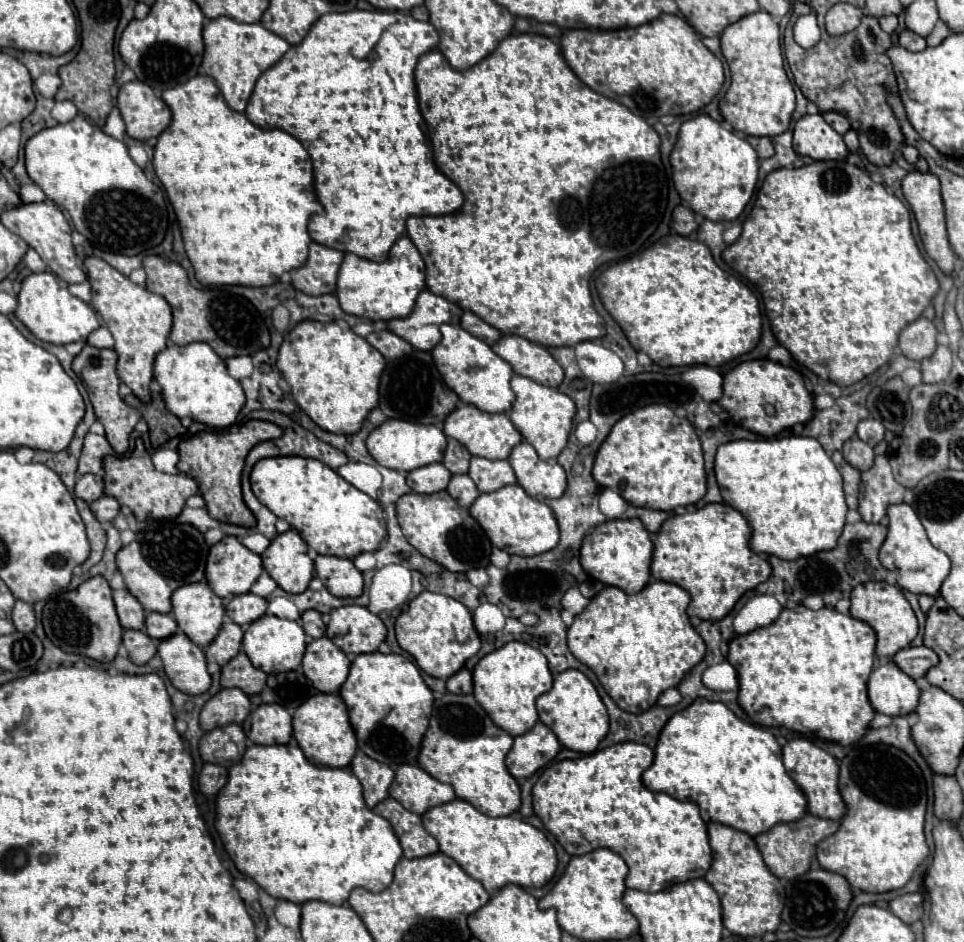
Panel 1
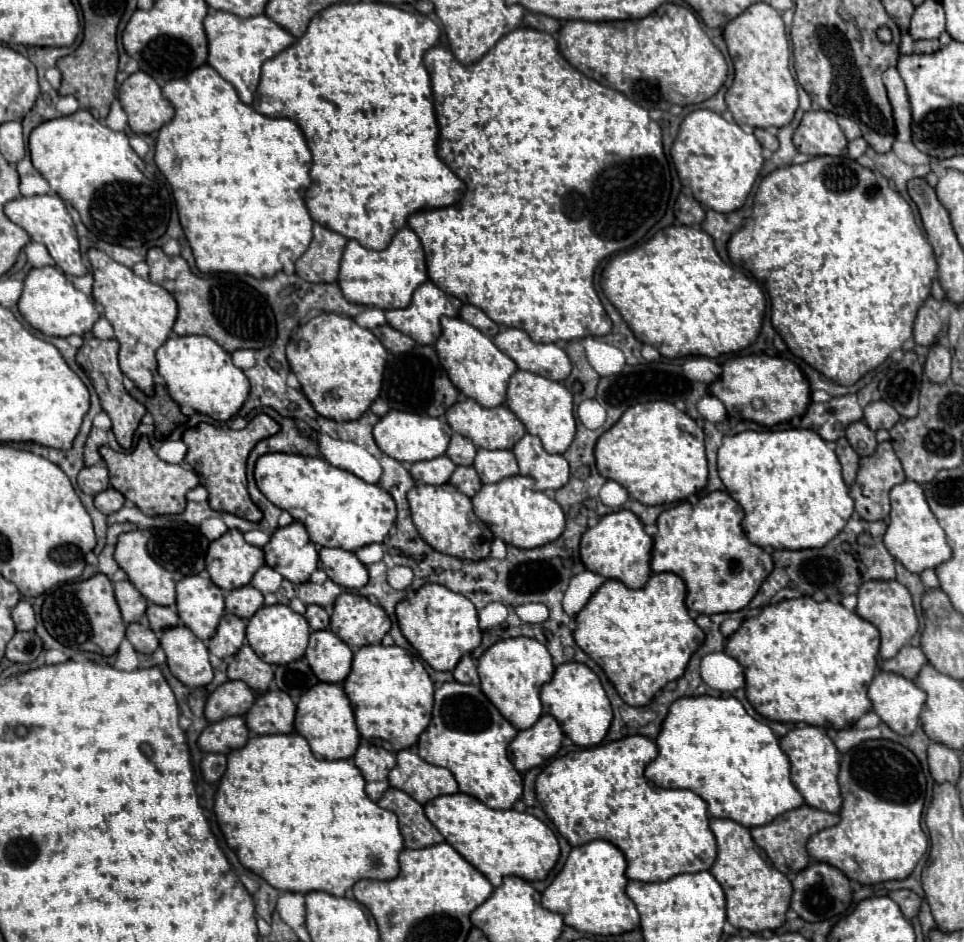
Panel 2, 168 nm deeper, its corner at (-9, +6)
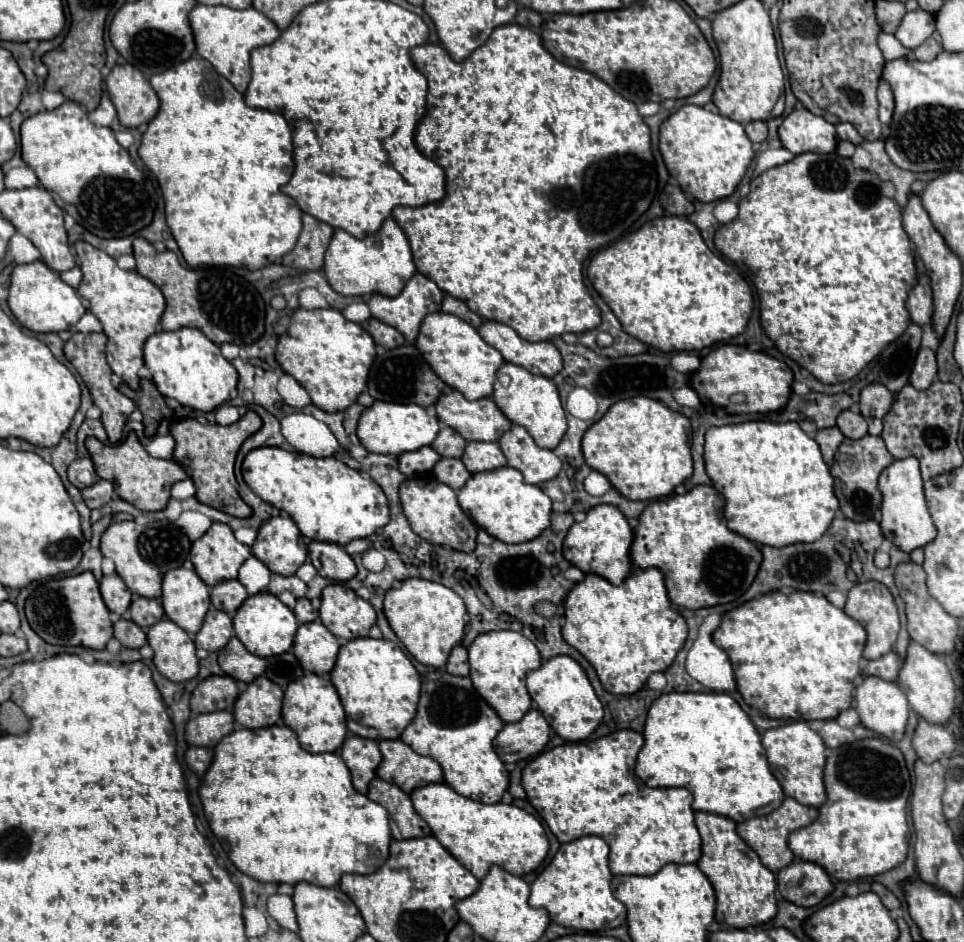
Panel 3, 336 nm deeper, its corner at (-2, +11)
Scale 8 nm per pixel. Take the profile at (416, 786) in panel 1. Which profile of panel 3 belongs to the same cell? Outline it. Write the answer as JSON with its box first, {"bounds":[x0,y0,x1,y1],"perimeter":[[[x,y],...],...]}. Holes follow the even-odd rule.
{"bounds":[377,740,443,794],"perimeter":[[[381,740],[379,742],[383,762],[377,768],[377,776],[397,784],[403,792],[411,794],[415,788],[435,784],[443,780],[443,770],[431,756],[421,756],[413,752],[401,740]]]}

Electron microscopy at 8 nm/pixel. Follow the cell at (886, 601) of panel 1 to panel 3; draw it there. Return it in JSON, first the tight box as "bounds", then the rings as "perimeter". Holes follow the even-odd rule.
{"bounds":[845,580,899,660],"perimeter":[[[867,580],[867,582],[859,582],[855,584],[849,594],[847,594],[847,604],[845,604],[845,614],[851,616],[853,620],[861,622],[867,630],[867,644],[865,644],[865,650],[863,650],[863,656],[867,656],[869,660],[875,660],[875,658],[881,658],[883,654],[887,654],[895,640],[897,640],[897,634],[899,634],[899,610],[897,610],[897,604],[893,600],[893,594],[889,592],[889,588],[877,580]]]}

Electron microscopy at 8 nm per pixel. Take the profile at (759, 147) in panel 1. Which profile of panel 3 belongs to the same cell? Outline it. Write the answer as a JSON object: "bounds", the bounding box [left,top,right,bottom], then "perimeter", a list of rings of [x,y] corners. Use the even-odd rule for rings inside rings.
{"bounds":[745,122,767,142],"perimeter":[[[749,122],[745,124],[745,132],[751,142],[763,142],[767,138],[767,124],[765,122]]]}

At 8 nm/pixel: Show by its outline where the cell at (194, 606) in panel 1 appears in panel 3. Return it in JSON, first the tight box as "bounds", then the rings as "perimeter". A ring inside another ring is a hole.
{"bounds":[161,568,211,634],"perimeter":[[[175,568],[163,576],[161,602],[165,614],[177,626],[183,626],[183,630],[189,634],[197,634],[211,606],[211,596],[207,584],[197,576],[195,570]]]}

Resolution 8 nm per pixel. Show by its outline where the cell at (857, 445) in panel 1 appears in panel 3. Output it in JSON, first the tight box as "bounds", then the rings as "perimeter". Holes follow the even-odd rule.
{"bounds":[837,410,867,440],"perimeter":[[[843,410],[837,416],[837,426],[843,432],[843,436],[851,440],[859,440],[867,434],[867,420],[859,412],[853,412],[853,410]]]}

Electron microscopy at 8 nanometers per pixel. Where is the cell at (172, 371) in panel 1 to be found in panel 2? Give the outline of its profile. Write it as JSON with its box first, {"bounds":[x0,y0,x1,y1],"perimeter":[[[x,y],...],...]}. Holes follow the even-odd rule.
{"bounds":[156,335,250,421],"perimeter":[[[170,335],[168,341],[156,351],[158,373],[164,377],[170,397],[178,405],[188,405],[198,413],[210,415],[216,421],[232,419],[250,393],[250,383],[242,369],[232,363],[228,351],[224,351],[210,337],[200,335]]]}

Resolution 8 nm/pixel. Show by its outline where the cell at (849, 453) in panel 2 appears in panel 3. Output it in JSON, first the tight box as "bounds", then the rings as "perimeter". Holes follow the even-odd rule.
{"bounds":[815,426,843,466],"perimeter":[[[837,426],[819,430],[817,436],[815,436],[815,440],[817,440],[817,444],[821,446],[823,460],[825,460],[829,466],[833,466],[833,456],[835,456],[835,452],[839,450],[839,446],[841,446],[841,442],[843,442],[841,430],[839,430]]]}

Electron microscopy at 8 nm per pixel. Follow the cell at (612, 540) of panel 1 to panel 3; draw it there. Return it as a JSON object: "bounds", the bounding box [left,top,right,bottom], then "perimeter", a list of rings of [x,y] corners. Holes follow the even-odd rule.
{"bounds":[563,504,633,584],"perimeter":[[[599,504],[587,512],[587,518],[583,522],[575,522],[569,528],[569,534],[563,542],[563,554],[573,566],[583,570],[585,574],[593,572],[607,578],[611,584],[621,584],[631,568],[629,558],[631,544],[633,544],[633,530],[623,512],[617,506]]]}

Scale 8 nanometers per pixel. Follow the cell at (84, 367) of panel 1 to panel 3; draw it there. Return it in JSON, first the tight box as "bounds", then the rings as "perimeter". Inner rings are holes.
{"bounds":[65,332,135,442],"perimeter":[[[75,332],[69,338],[69,342],[65,344],[65,356],[67,358],[71,356],[71,364],[75,366],[75,370],[79,372],[79,376],[87,384],[95,406],[99,406],[99,410],[101,410],[101,422],[103,422],[103,426],[107,430],[109,440],[111,442],[119,442],[123,426],[125,426],[129,414],[135,410],[135,404],[127,396],[123,396],[111,384],[111,374],[113,372],[111,372],[111,368],[109,368],[109,364],[105,360],[105,346],[107,346],[107,336],[103,332],[99,332],[99,334],[81,334],[81,332]]]}

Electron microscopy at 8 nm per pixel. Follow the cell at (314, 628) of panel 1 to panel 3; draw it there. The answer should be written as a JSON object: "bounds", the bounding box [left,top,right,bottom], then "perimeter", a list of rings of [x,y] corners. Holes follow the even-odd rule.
{"bounds":[293,598,319,624],"perimeter":[[[299,598],[293,612],[295,612],[295,616],[297,616],[297,620],[299,620],[301,624],[313,622],[313,620],[317,620],[317,616],[319,616],[317,610],[313,610],[313,606],[311,606],[311,602],[309,602],[307,598]]]}

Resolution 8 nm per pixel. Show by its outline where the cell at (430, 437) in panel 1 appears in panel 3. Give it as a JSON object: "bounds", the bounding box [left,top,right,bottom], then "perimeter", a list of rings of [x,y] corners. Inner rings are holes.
{"bounds":[357,402,439,456],"perimeter":[[[375,402],[373,406],[365,408],[365,412],[361,414],[357,434],[363,446],[367,446],[367,450],[399,456],[403,452],[415,452],[423,446],[431,446],[435,436],[439,434],[439,420],[434,406],[421,408],[415,404]]]}

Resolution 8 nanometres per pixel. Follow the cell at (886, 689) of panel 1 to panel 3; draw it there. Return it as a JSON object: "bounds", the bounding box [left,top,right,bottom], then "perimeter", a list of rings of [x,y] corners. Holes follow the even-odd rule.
{"bounds":[855,676,909,742],"perimeter":[[[877,676],[863,678],[855,690],[855,710],[859,712],[863,726],[895,742],[903,738],[909,702],[897,682]]]}

